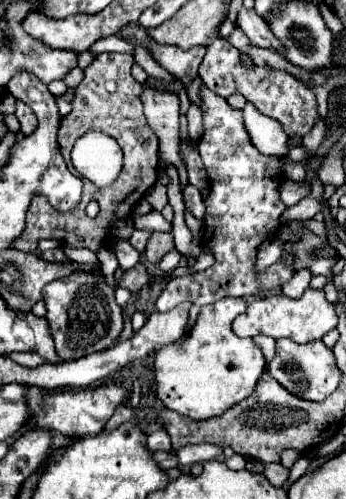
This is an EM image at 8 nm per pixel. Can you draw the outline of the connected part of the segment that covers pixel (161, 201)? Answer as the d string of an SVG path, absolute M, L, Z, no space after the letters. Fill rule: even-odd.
M156 182L147 193L145 198L151 204L152 208L156 211L161 211L164 206L168 204L168 196L167 196L167 188L166 186L162 185L160 182Z

